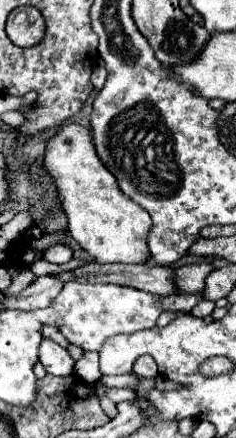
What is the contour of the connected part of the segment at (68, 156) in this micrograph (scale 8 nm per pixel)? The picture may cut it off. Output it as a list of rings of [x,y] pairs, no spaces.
[[[68,124],[64,126],[46,146],[46,168],[50,176],[58,182],[60,198],[62,198],[62,208],[68,216],[68,230],[72,238],[90,254],[90,258],[98,264],[144,264],[150,260],[150,250],[148,250],[148,230],[152,226],[150,214],[142,208],[136,206],[118,186],[116,178],[106,170],[106,166],[96,158],[96,150],[92,150],[92,134],[90,128],[78,126],[78,124]]]

